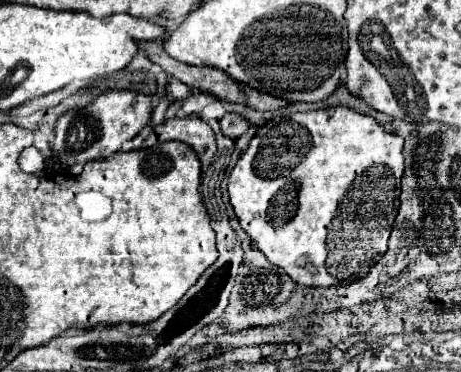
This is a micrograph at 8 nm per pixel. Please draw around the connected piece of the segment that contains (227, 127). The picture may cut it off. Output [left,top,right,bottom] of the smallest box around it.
[220,113,250,139]

